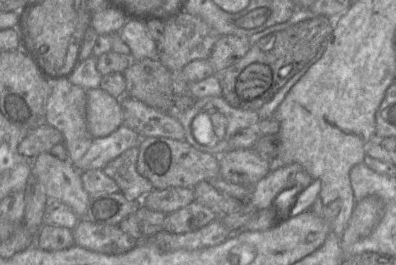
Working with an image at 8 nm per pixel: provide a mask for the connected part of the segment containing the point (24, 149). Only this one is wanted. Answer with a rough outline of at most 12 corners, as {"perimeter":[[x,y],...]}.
{"perimeter":[[47,124],[28,131],[18,152],[70,161],[62,133]]}

